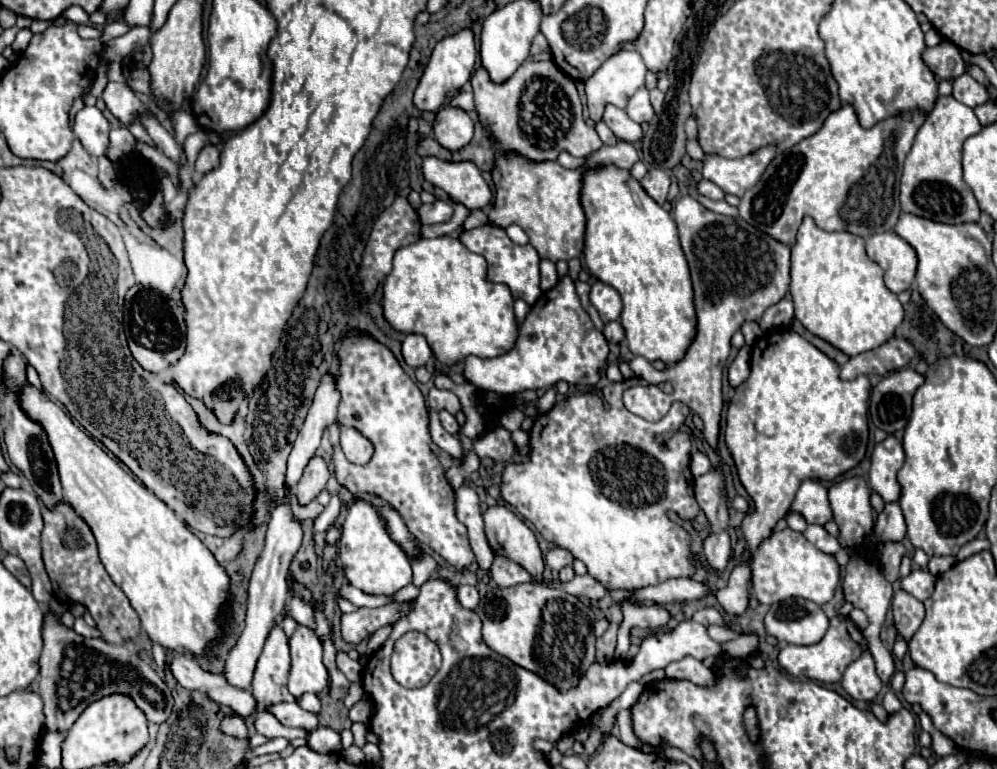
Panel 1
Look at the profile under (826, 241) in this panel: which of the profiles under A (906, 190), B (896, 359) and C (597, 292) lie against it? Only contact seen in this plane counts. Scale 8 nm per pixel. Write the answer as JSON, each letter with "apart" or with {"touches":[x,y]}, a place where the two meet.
{"A":"apart","B":{"touches":[874,347]},"C":"apart"}

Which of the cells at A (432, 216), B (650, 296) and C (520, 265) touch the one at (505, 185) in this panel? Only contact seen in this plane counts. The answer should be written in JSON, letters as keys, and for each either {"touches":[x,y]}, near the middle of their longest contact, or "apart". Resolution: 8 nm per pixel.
{"A":"apart","B":{"touches":[579,201]},"C":{"touches":[535,250]}}

